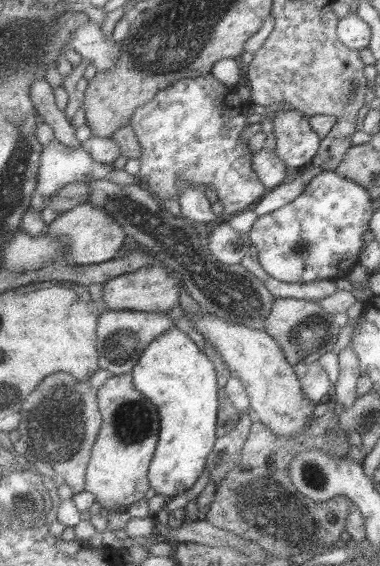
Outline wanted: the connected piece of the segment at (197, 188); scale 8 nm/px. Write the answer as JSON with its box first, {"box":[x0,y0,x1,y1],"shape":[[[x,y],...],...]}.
{"box":[178,185,219,224],"shape":[[[191,185],[189,189],[185,189],[182,195],[179,195],[178,201],[181,205],[181,215],[193,223],[206,224],[219,219],[201,185]]]}

